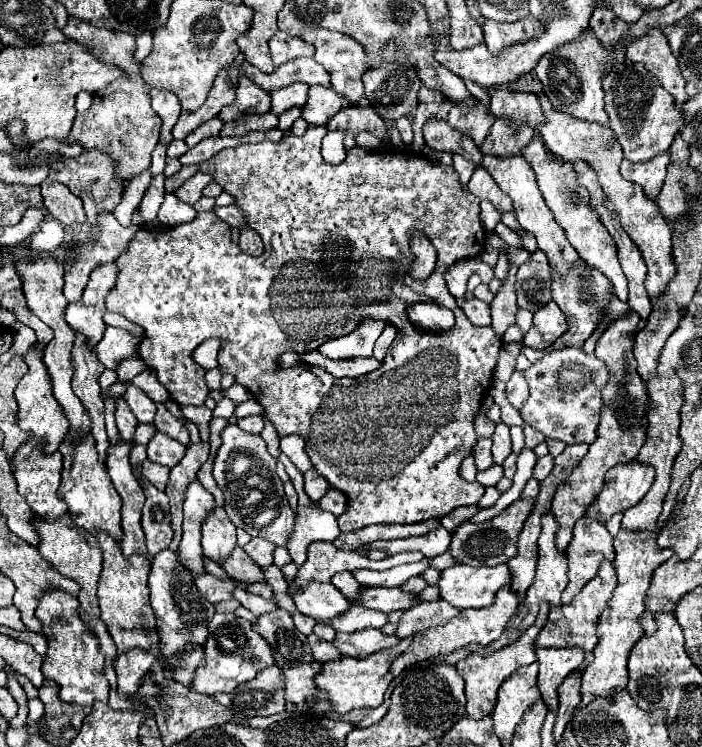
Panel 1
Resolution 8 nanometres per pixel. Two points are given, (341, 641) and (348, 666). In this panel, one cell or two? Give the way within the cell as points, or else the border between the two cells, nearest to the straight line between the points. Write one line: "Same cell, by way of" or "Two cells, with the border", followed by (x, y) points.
Two cells, with the border (344, 656), (363, 659), (363, 657), (368, 657), (383, 649), (395, 647), (402, 640)

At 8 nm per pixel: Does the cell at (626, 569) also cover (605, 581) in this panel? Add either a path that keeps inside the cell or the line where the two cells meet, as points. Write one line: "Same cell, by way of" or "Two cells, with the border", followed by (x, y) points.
Two cells, with the border (592, 652), (598, 643), (597, 625), (599, 625), (601, 615), (608, 607), (607, 603), (611, 600), (613, 591), (618, 585), (618, 577), (613, 562)

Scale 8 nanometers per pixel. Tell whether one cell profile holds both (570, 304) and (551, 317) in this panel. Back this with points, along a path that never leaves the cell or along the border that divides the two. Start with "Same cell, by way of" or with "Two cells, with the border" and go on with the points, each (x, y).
Two cells, with the border (523, 344), (534, 350), (544, 351), (552, 347), (555, 341), (566, 333), (568, 329), (566, 315), (561, 311), (559, 305), (552, 300)

